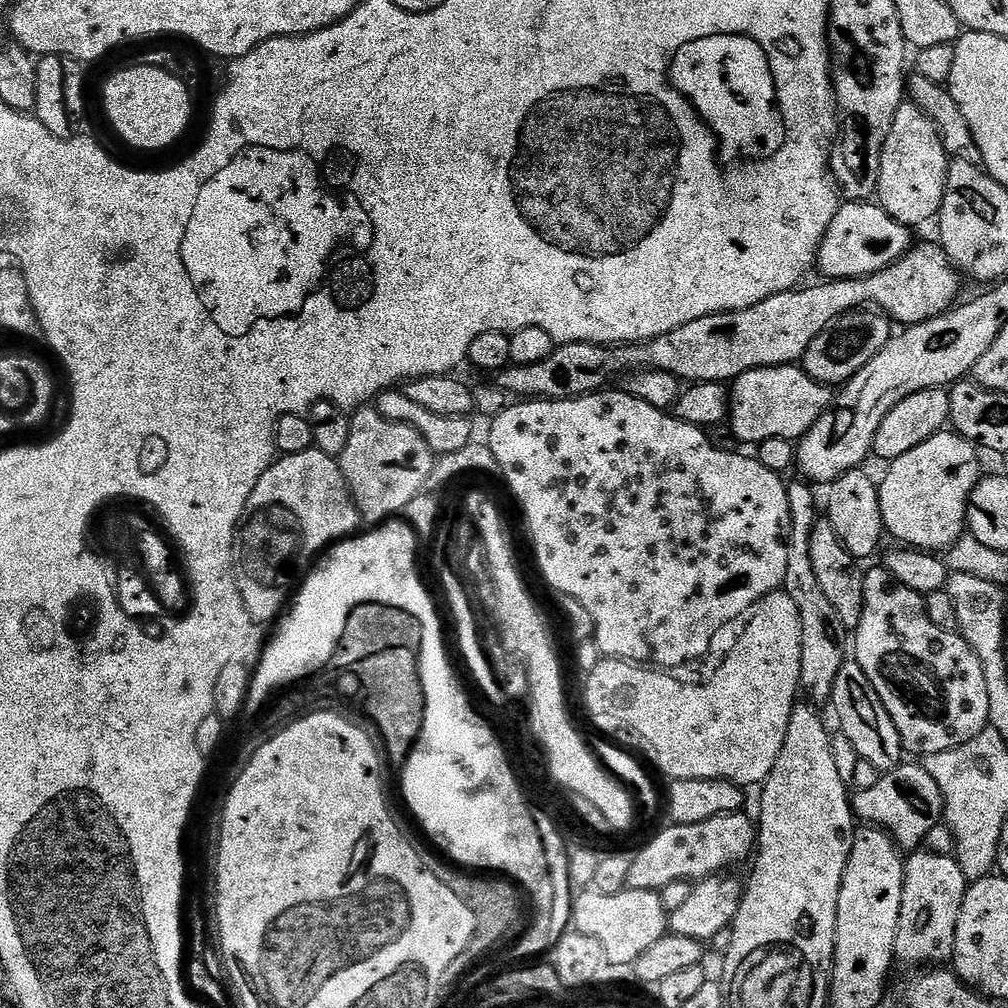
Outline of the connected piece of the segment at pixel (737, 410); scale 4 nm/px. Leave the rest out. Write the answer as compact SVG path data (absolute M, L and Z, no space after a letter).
M779 364L777 368L755 368L736 377L730 388L730 425L744 444L757 446L766 439L799 441L834 403L834 392L805 374L803 367Z

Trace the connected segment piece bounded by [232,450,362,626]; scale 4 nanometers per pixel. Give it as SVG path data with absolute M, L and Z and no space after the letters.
M313 450L280 456L273 462L264 471L262 478L258 478L258 486L254 486L254 494L250 494L246 510L242 510L242 518L236 524L232 543L232 573L236 576L236 585L242 594L244 609L250 614L253 625L268 624L272 619L275 621L289 603L298 581L309 571L313 561L329 546L351 537L359 529L356 528L359 524L362 524L362 517L352 500L352 493L344 481L339 463L333 457Z

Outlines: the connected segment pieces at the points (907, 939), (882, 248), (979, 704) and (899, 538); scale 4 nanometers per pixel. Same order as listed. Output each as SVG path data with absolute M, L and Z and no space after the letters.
M917 850L905 859L902 910L896 935L896 956L899 959L920 964L916 966L953 959L958 914L962 910L969 883L955 855L943 856L929 850Z
M844 202L834 214L830 226L820 243L820 250L816 254L815 267L820 268L821 277L833 280L855 280L866 276L873 276L886 266L893 264L899 256L903 256L913 243L912 236L905 225L900 224L885 208L876 202Z
M877 566L877 568L872 569L869 567L864 573L862 622L854 629L854 636L856 636L854 659L857 664L862 666L862 670L866 670L866 678L870 678L874 690L878 690L878 698L882 698L890 718L894 718L894 726L898 726L900 739L903 740L904 747L909 753L917 752L917 757L920 758L933 756L942 750L950 750L954 746L964 744L970 738L977 736L982 729L989 727L990 698L986 694L986 678L982 675L982 662L978 662L978 654L974 654L974 650L970 650L970 646L964 641L963 636L947 628L934 626L934 622L930 622L930 618L924 609L924 596L896 583L896 579L883 566Z
M945 430L926 438L914 450L906 450L898 459L887 465L884 481L879 481L880 509L885 533L896 542L909 548L918 548L933 554L943 553L952 547L966 532L968 499L974 486L982 479L977 445L972 444L955 430Z

